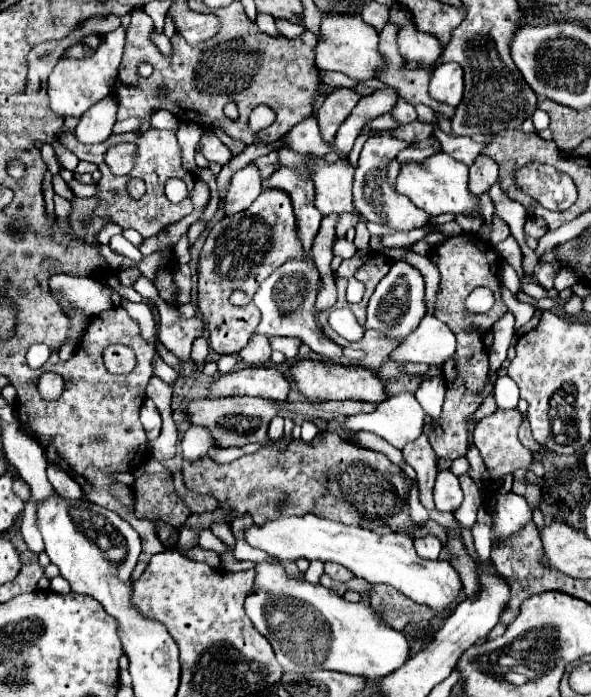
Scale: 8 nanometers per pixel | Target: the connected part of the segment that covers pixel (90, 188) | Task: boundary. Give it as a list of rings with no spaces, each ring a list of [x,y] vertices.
[[[74,178],[68,183],[68,185],[74,197],[88,198],[94,195],[95,192],[98,190],[97,185],[95,183],[87,185],[81,184]]]

